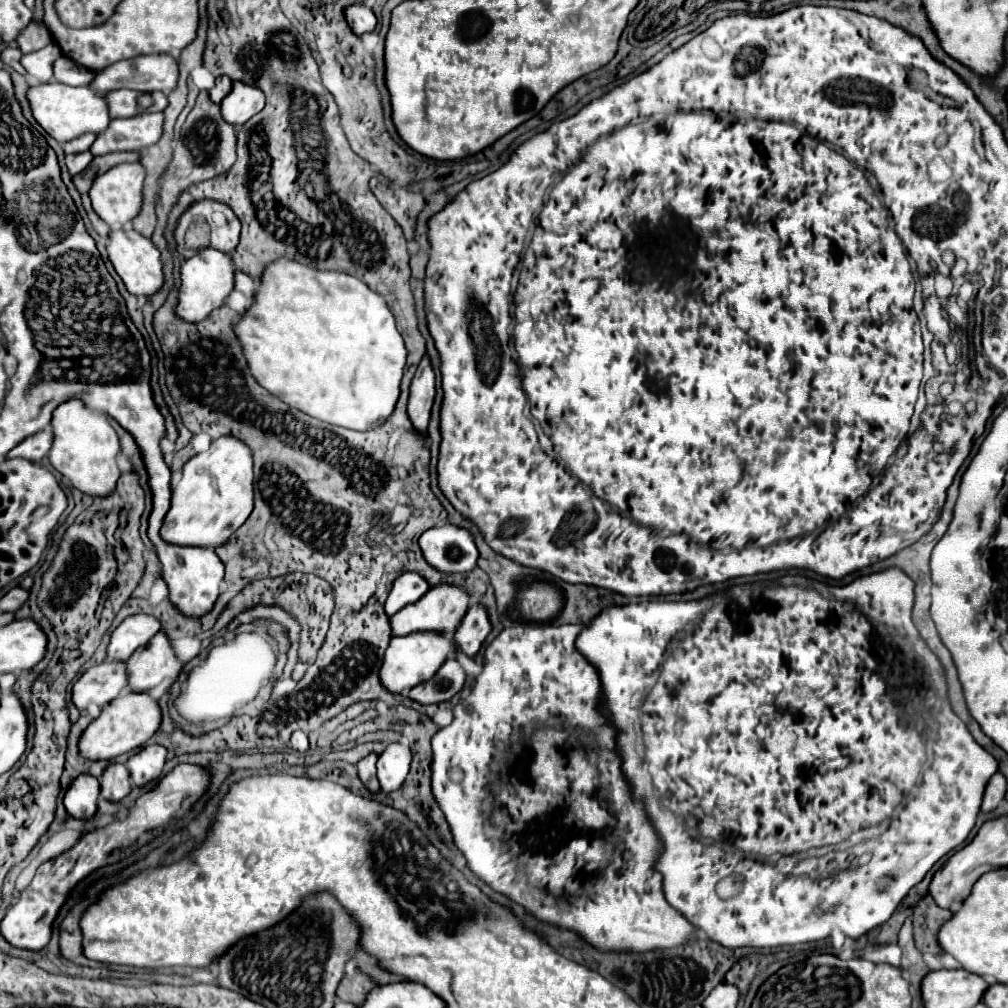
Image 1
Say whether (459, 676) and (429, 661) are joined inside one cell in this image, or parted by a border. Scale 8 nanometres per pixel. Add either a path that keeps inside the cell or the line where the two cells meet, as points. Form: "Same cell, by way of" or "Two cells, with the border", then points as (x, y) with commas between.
Two cells, with the border (406, 694), (414, 686), (432, 678), (449, 657), (455, 656)

